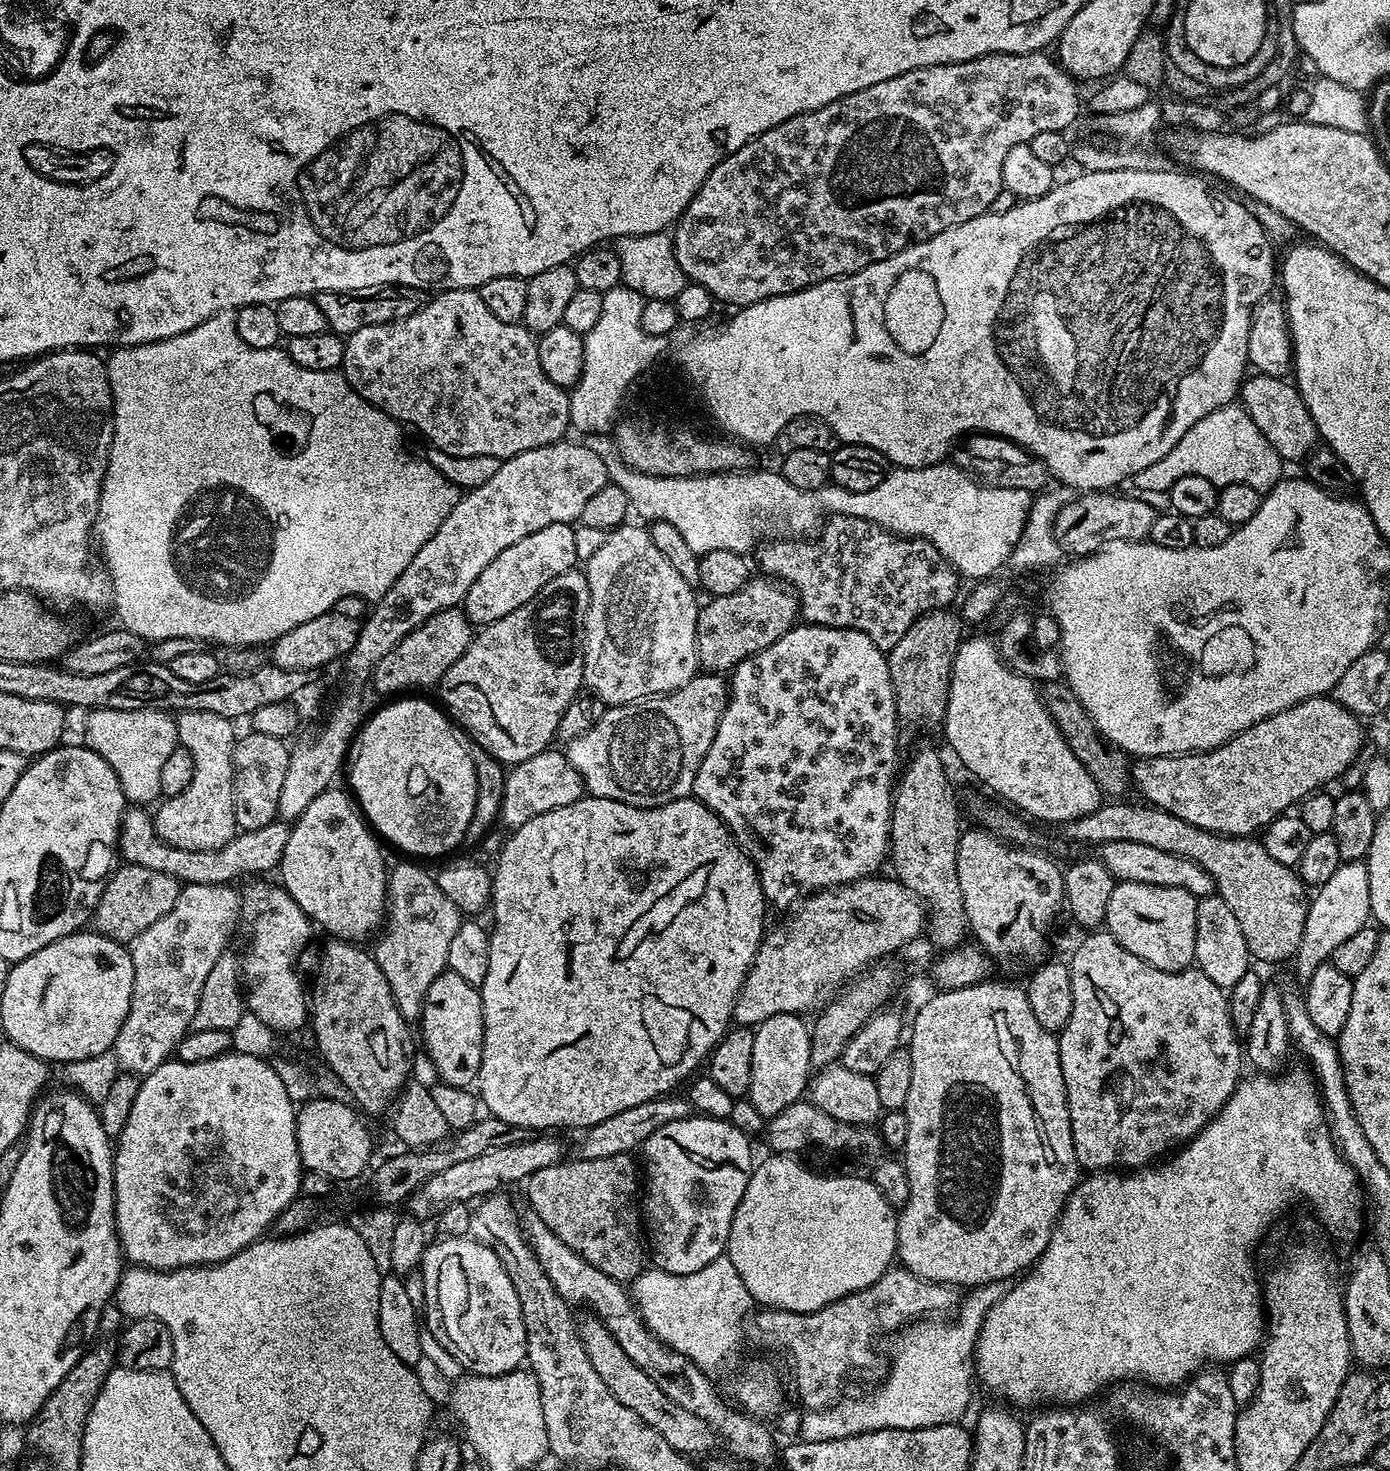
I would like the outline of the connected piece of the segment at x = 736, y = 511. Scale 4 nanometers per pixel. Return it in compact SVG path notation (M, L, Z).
M611 435L587 437L586 443L602 462L608 471L609 481L622 490L626 490L628 507L633 513L641 516L644 522L661 520L670 522L670 526L682 534L682 539L690 545L690 550L698 554L710 550L734 550L741 554L755 549L763 538L794 537L808 538L823 525L830 516L853 516L874 522L886 531L896 536L915 536L917 540L925 540L933 544L943 556L952 564L961 577L969 576L972 582L984 582L999 570L1003 564L1007 565L1012 558L1012 551L1022 537L1023 527L1026 526L1027 516L1030 514L1033 493L1026 490L1006 490L992 488L989 484L982 484L973 480L968 473L957 468L955 463L941 462L931 464L925 468L897 468L893 467L874 486L874 490L851 492L840 488L834 483L827 483L823 488L800 492L779 471L756 472L707 472L705 476L655 476L646 474L637 468L631 468L620 456L616 449L616 441Z

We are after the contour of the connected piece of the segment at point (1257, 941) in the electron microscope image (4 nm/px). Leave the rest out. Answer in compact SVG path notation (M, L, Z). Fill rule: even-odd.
M1104 802L1090 814L1063 825L1062 832L1068 840L1076 844L1093 844L1099 846L1106 842L1142 842L1146 846L1154 846L1157 850L1166 850L1166 854L1178 854L1182 858L1190 858L1212 876L1215 891L1230 906L1238 927L1242 930L1242 938L1246 938L1249 957L1253 961L1265 960L1268 964L1276 964L1279 960L1291 961L1298 950L1298 942L1302 942L1302 930L1306 926L1309 893L1293 869L1282 866L1282 862L1270 858L1266 854L1263 843L1259 839L1247 836L1219 836L1213 832L1202 830L1198 826L1190 826L1182 822L1182 818L1174 818L1174 814L1154 808L1144 802L1136 804L1120 804L1124 802Z

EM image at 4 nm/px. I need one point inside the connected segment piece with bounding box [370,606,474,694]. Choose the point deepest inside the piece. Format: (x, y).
(421, 659)

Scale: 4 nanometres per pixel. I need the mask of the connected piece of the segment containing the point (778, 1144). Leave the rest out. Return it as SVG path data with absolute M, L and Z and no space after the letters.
M804 1098L786 1106L786 1110L782 1110L782 1114L773 1116L767 1121L767 1136L768 1144L772 1147L771 1151L776 1154L800 1154L796 1152L804 1152L808 1147L821 1148L824 1152L840 1152L845 1148L848 1152L860 1151L866 1159L875 1161L877 1158L883 1157L886 1152L884 1139L875 1127L838 1122L834 1118L830 1118L830 1114L818 1110L816 1104Z

